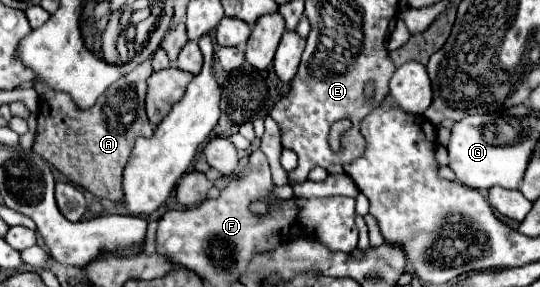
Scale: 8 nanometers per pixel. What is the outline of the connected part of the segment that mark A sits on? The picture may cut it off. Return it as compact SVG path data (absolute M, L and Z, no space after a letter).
M144 61L134 71L118 79L110 89L98 97L90 109L78 109L70 95L50 89L46 83L36 83L34 89L40 97L38 107L38 133L34 153L44 157L74 185L84 187L98 199L122 201L122 171L130 159L130 151L138 137L152 137L154 125L144 111L146 81L150 77L150 61Z

